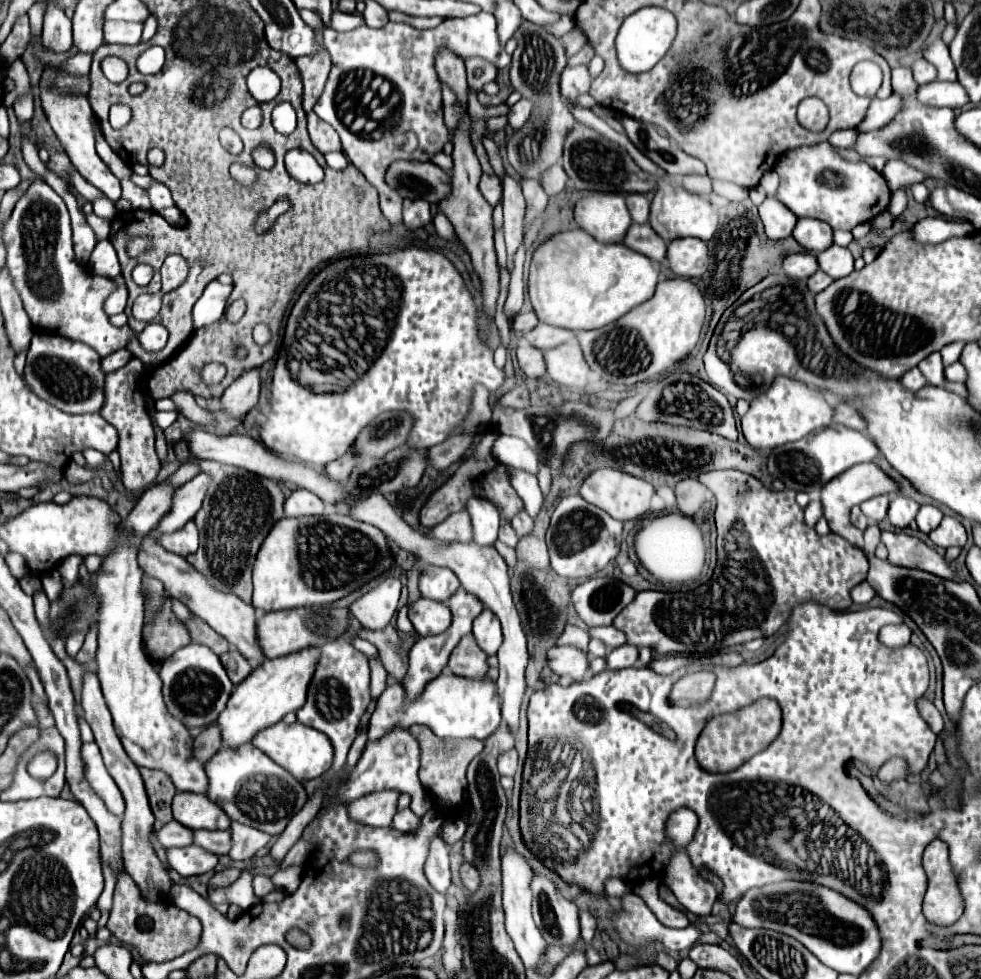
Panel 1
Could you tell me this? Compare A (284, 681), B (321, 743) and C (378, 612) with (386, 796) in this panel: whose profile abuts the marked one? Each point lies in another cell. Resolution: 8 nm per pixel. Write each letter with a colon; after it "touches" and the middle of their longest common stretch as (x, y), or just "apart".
A: apart
B: apart
C: apart

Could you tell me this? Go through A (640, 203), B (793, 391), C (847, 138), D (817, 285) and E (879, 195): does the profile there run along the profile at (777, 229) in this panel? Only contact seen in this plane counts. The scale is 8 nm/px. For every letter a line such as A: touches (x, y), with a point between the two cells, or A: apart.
A: apart
B: apart
C: apart
D: apart
E: touches (787, 207)

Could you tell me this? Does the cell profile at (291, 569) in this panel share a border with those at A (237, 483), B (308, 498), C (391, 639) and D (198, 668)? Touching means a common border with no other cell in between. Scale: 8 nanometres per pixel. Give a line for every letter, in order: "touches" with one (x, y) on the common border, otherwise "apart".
A: touches (256, 557)
B: touches (306, 515)
C: apart
D: apart

